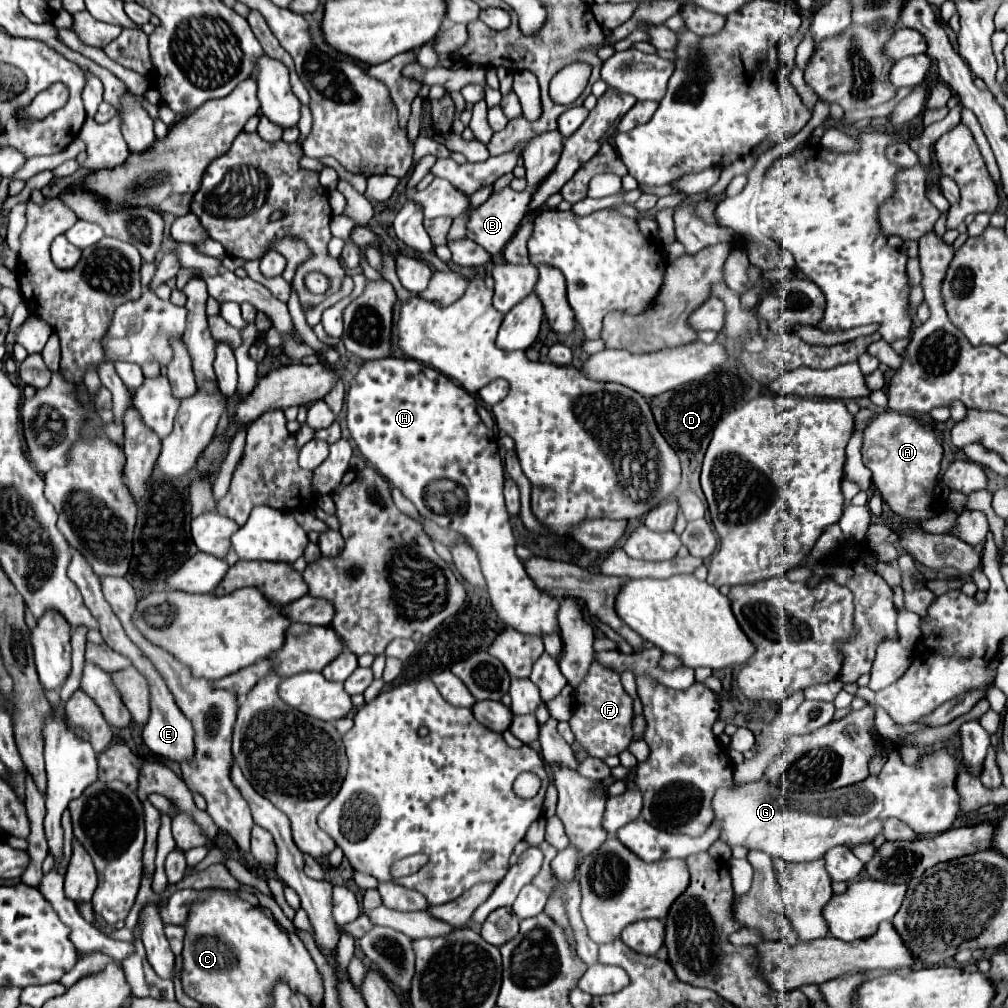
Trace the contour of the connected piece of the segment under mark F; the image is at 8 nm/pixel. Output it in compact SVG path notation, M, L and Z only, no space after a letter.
M593 662L587 680L583 680L579 694L575 696L575 704L577 706L569 724L577 742L587 742L589 756L607 758L607 756L621 754L623 750L629 748L633 740L633 730L631 730L633 700L623 690L619 674L611 674L611 670L603 670L603 666Z

